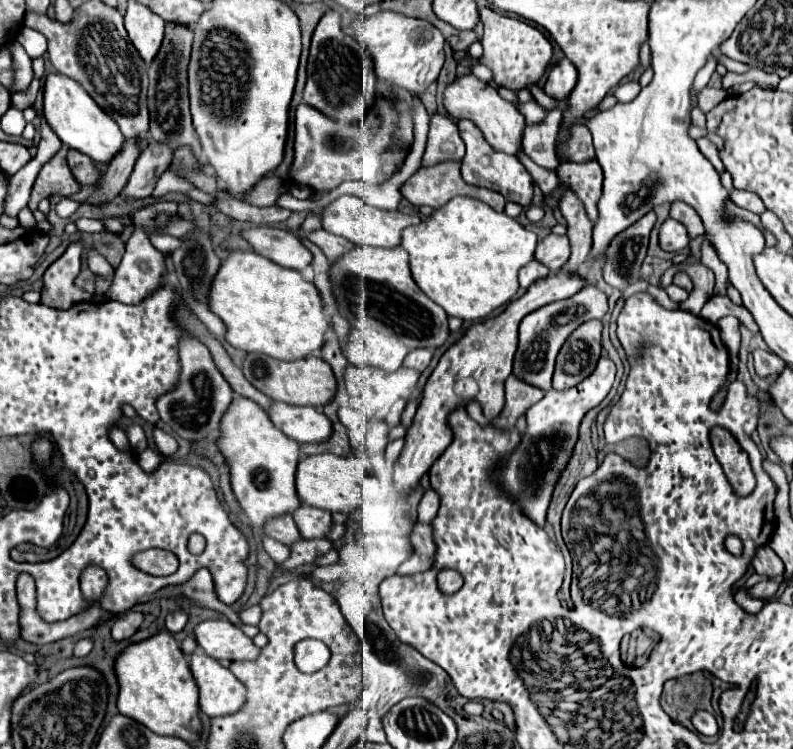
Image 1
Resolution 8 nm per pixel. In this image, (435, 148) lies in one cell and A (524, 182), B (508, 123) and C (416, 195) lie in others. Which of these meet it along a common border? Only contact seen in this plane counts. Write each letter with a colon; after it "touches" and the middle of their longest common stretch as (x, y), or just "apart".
A: touches (462, 141)
B: touches (451, 117)
C: touches (441, 161)

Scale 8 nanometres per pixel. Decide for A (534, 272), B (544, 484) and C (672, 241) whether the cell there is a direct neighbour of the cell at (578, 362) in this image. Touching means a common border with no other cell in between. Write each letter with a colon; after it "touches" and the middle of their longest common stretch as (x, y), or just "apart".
A: apart
B: touches (581, 380)
C: apart

